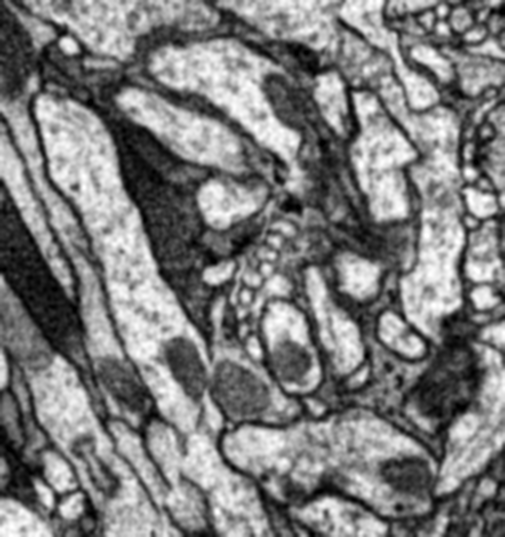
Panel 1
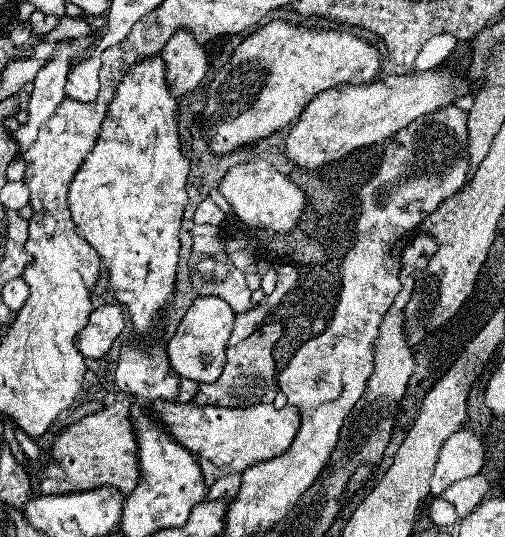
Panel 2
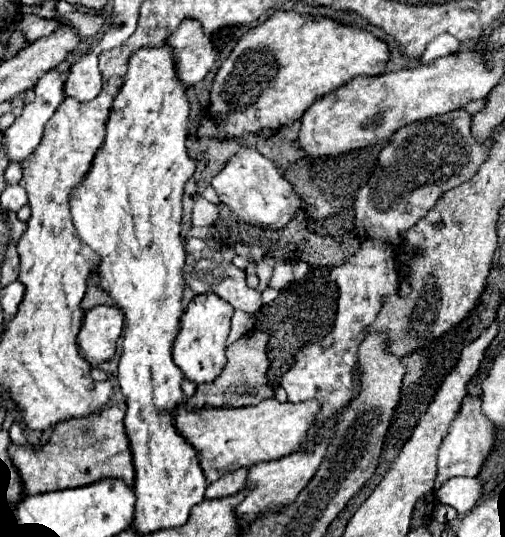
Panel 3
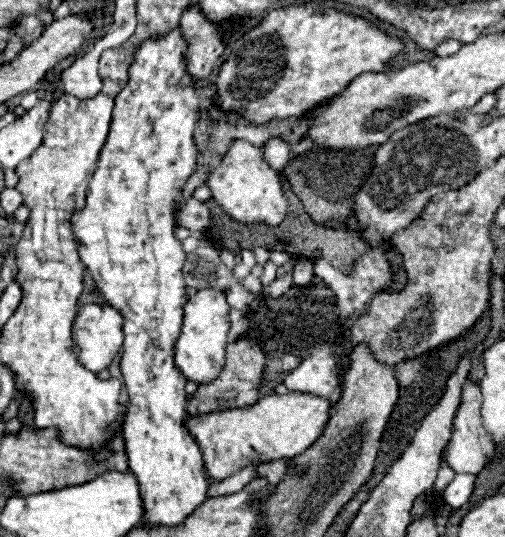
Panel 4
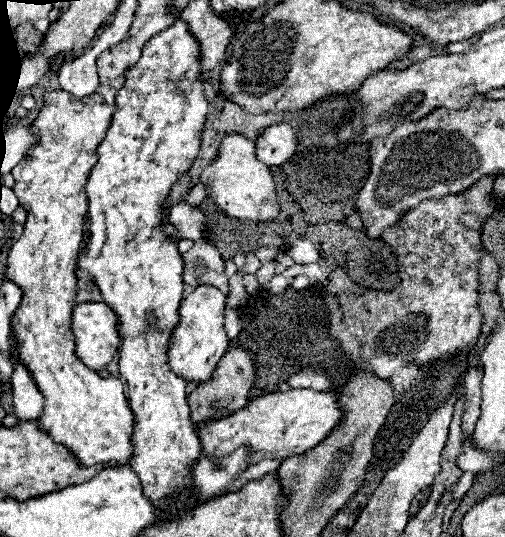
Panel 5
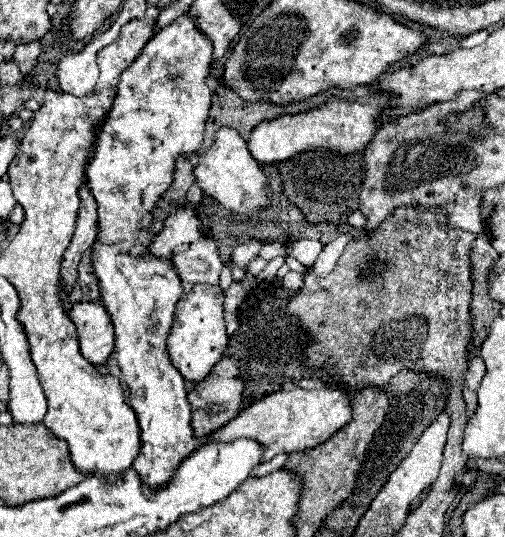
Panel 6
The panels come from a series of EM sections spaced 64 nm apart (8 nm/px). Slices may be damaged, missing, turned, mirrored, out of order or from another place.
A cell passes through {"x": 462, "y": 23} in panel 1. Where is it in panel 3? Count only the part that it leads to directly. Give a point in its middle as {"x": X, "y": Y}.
{"x": 36, "y": 28}

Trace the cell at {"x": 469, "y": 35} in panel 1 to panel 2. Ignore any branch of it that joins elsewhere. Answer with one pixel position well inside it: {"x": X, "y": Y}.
{"x": 22, "y": 35}

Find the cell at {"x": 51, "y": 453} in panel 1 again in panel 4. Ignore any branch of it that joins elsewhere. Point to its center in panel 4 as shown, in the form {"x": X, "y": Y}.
{"x": 469, "y": 449}

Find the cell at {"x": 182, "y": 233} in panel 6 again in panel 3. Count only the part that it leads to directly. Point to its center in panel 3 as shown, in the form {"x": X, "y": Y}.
{"x": 204, "y": 214}

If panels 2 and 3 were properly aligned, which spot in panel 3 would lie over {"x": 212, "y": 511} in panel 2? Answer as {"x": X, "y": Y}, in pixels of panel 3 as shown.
{"x": 212, "y": 511}

